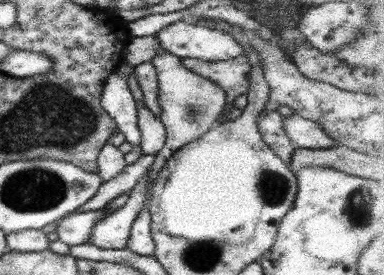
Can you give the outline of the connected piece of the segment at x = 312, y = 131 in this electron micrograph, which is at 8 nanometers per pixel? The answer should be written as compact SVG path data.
M293 113L283 118L283 131L294 148L315 150L336 145L335 139L325 135L323 129L315 121Z

